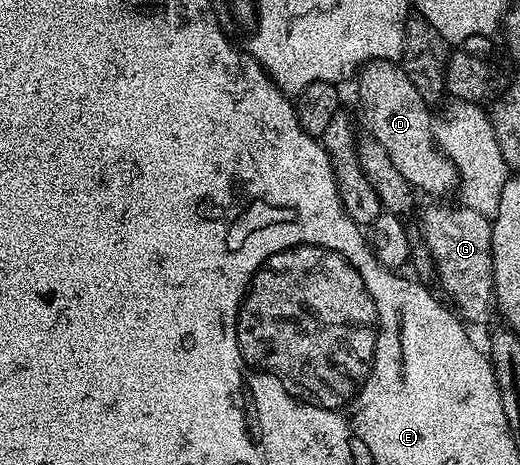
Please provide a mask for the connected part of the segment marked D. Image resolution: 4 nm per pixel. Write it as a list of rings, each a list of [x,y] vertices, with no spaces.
[[[368,61],[361,66],[358,77],[358,97],[362,100],[362,113],[366,116],[369,136],[378,140],[380,147],[388,151],[392,163],[396,163],[396,171],[408,179],[415,190],[431,193],[434,199],[442,199],[445,193],[452,194],[459,188],[457,167],[441,152],[435,144],[435,118],[430,118],[431,106],[426,98],[416,91],[412,79],[408,79],[406,70],[401,64],[392,61]]]

